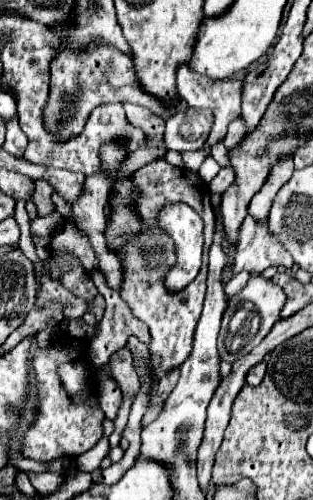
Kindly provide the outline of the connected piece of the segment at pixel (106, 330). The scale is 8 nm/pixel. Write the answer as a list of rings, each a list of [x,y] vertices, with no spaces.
[[[100,271],[92,273],[92,281],[106,299],[106,311],[86,355],[92,365],[100,367],[108,363],[112,353],[125,347],[128,337],[135,336],[145,344],[150,343],[151,337],[147,325],[134,317],[118,291],[112,291],[106,285],[106,279]]]

